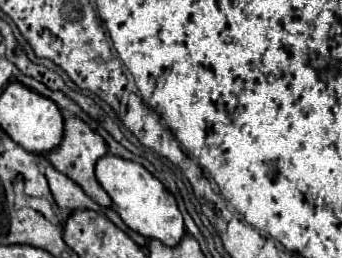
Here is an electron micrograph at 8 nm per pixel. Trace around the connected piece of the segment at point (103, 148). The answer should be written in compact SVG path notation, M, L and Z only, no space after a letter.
M67 117L65 119L65 137L61 141L61 145L53 151L49 151L45 157L51 161L51 165L65 173L69 179L73 179L75 183L79 183L83 187L83 191L95 199L101 207L111 207L111 197L105 193L105 189L99 185L97 177L95 177L95 163L107 155L107 145L103 141L103 137L99 133L95 133L91 127L87 127L87 123L83 123L81 119L77 117Z

